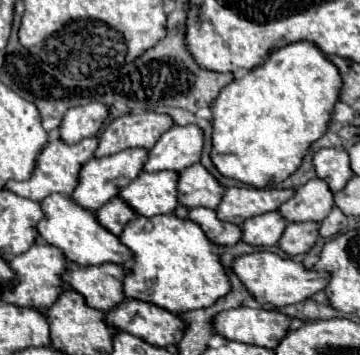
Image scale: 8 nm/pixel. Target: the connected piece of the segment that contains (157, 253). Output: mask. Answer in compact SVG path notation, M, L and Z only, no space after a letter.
M164 214L164 216L152 216L152 218L138 216L124 228L124 232L120 234L120 240L134 252L132 274L124 278L124 294L128 298L146 300L174 314L182 314L182 312L212 306L216 300L226 296L226 292L230 292L232 288L230 278L222 266L220 254L214 252L216 244L208 240L202 228L188 218L178 218L176 214Z

